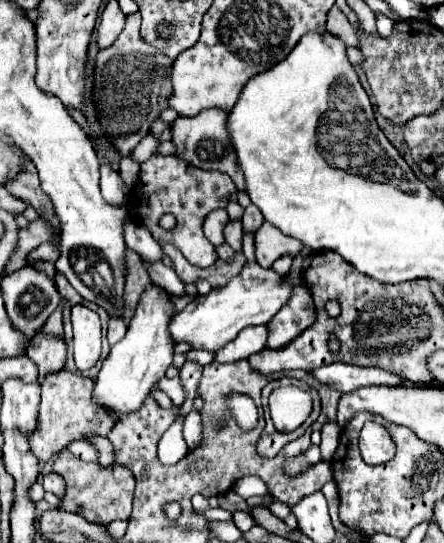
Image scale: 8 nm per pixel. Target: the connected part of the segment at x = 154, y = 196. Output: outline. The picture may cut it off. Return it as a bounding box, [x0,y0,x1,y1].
[130,156,238,268]

